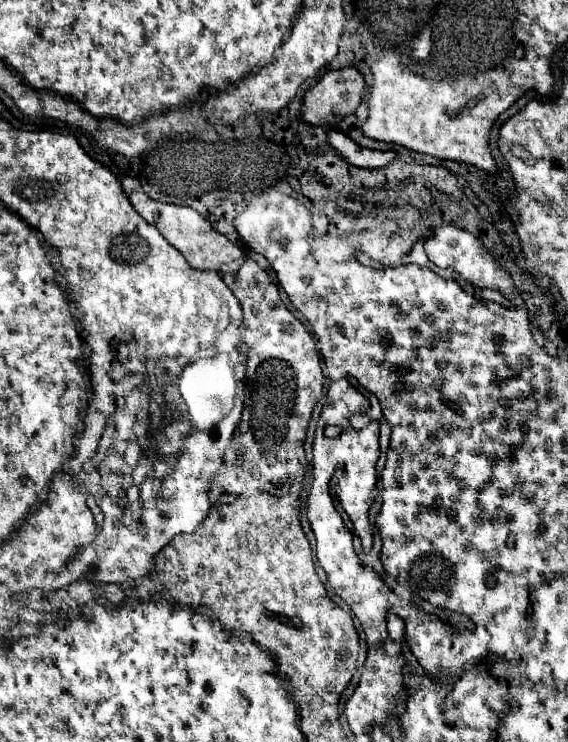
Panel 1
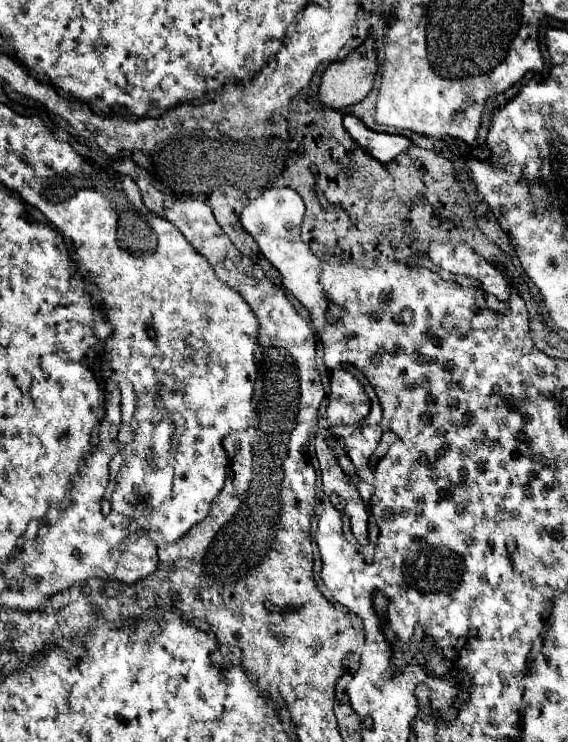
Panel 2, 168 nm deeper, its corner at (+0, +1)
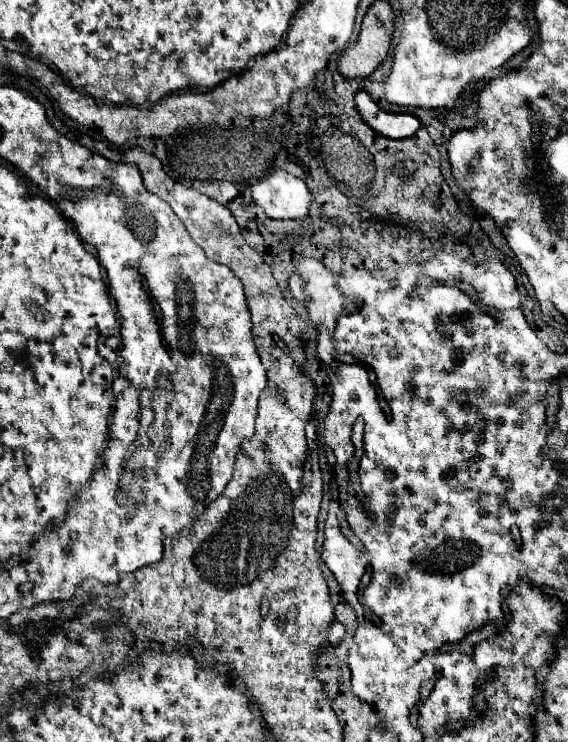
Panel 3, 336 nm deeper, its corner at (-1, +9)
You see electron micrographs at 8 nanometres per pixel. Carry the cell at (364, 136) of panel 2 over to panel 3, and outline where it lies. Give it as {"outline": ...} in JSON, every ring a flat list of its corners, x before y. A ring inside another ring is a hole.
{"outline":[[359,91,355,95,355,105,361,115,361,119,377,133,387,139,407,139,415,135,419,129,419,121,413,115,393,115,385,113,377,107,377,103,369,97,369,93]]}

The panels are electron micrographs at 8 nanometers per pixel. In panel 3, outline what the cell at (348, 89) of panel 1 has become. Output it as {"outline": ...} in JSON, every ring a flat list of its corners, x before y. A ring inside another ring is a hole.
{"outline":[[377,1,369,7,359,39,345,49,337,61,337,71,345,79,369,77,379,67,391,45,393,17,395,15,387,1]]}

